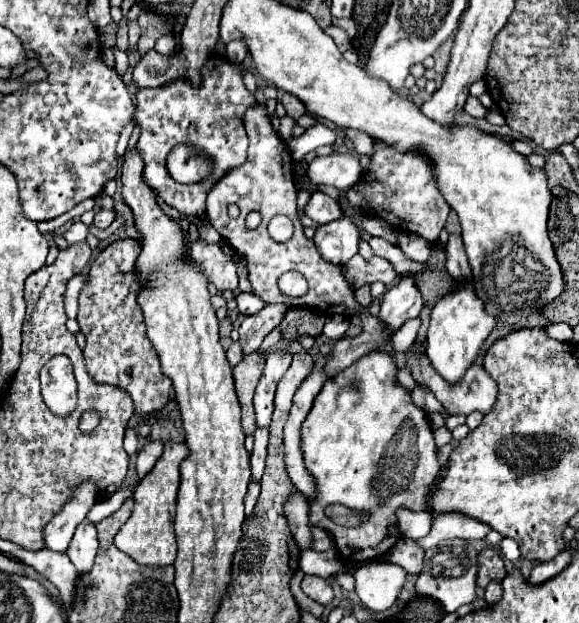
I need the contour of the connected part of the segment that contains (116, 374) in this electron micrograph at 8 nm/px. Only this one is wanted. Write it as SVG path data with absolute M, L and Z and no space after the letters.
M122 239L108 245L92 263L88 271L88 283L80 291L80 311L78 311L78 324L80 331L86 336L86 369L96 383L110 383L124 387L132 401L136 413L152 413L162 409L170 399L172 381L160 371L160 359L154 351L152 343L146 337L142 311L136 303L138 295L138 281L134 279L134 259L138 257L138 243L132 239Z

